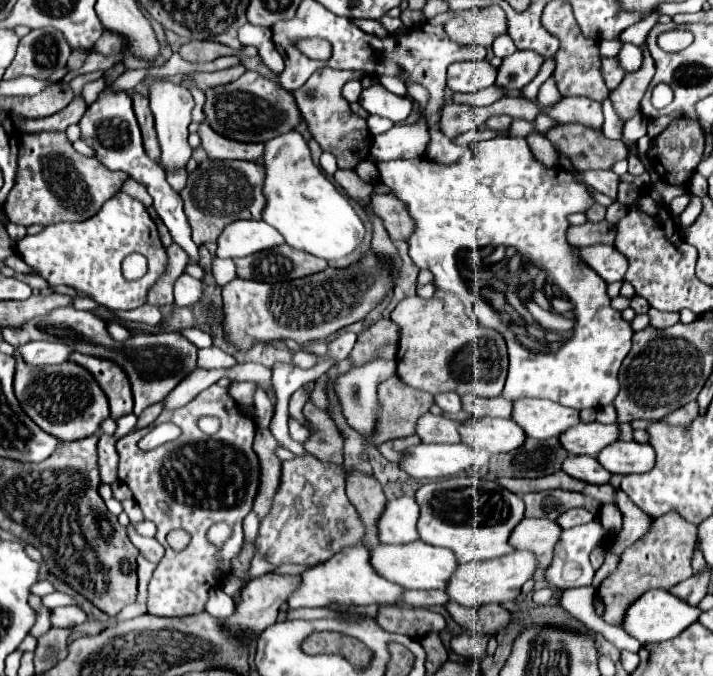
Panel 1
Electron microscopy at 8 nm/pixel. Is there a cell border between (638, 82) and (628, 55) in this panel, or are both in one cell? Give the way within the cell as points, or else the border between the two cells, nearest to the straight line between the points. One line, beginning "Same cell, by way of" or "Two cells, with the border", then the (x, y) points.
Two cells, with the border (623, 76), (634, 74), (635, 72), (638, 72), (641, 69), (641, 66), (643, 65), (643, 53), (641, 48)

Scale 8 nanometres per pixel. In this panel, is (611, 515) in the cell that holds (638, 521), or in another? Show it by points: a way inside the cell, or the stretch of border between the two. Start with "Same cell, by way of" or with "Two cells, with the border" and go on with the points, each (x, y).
Two cells, with the border (613, 536), (621, 532), (623, 525), (623, 515), (621, 510), (619, 510), (619, 507), (616, 505), (616, 503)

